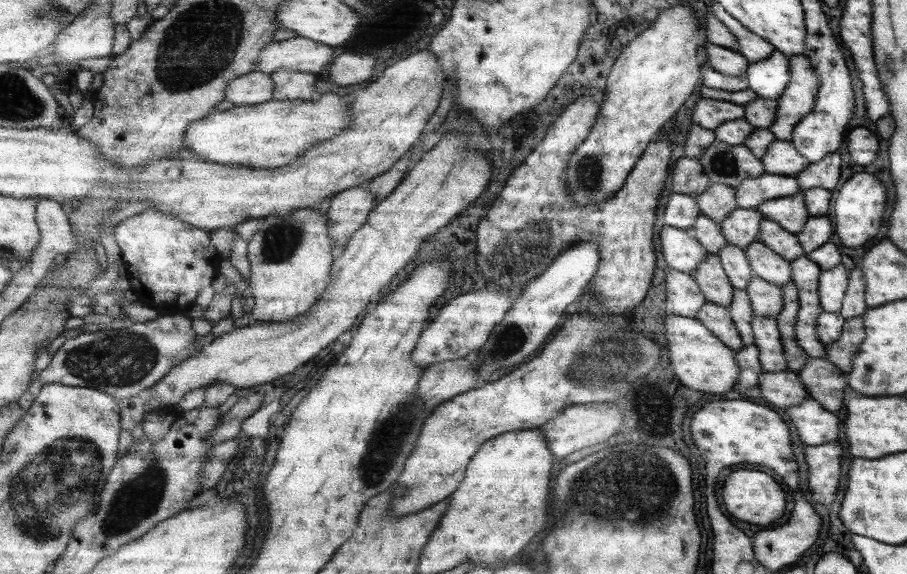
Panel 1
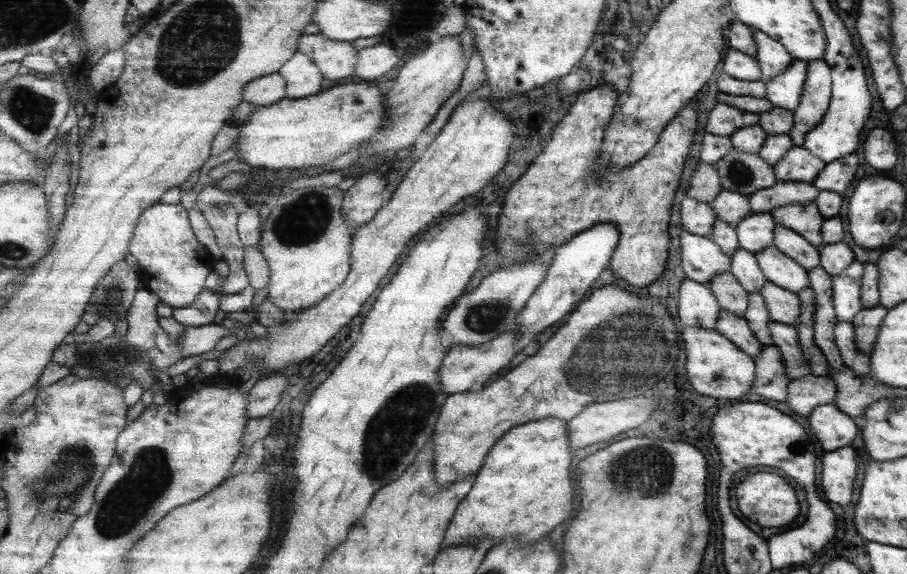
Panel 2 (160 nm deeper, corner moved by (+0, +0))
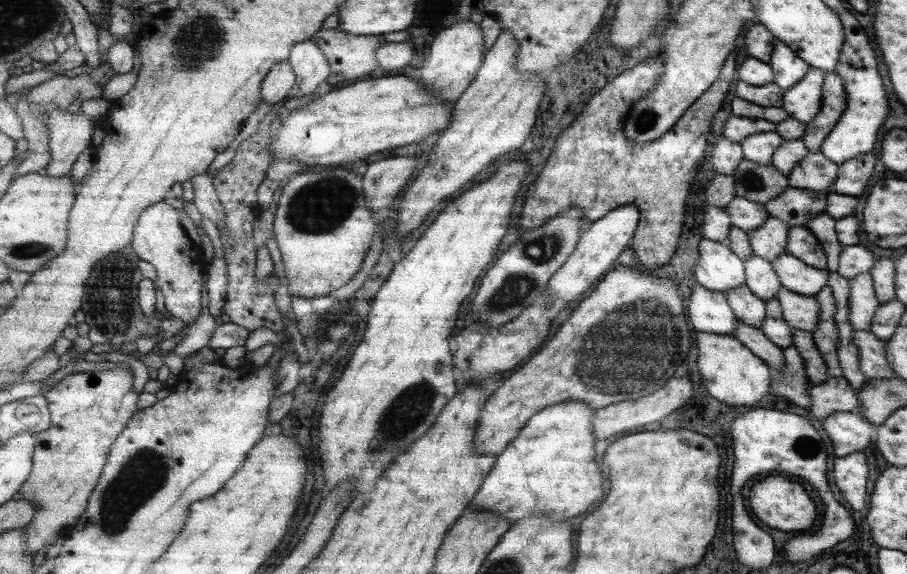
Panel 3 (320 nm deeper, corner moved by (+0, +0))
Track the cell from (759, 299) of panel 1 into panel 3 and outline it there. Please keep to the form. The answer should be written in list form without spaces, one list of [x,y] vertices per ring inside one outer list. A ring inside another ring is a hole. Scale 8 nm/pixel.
[[[782,288],[775,299],[781,305],[783,320],[791,328],[810,333],[816,329],[819,305],[815,297],[801,296]]]

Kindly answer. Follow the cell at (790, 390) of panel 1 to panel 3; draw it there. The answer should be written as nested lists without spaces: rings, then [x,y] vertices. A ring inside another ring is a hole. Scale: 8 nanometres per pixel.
[[[829,376],[828,379],[808,390],[811,404],[807,410],[813,418],[823,421],[834,412],[858,412],[860,402],[858,394],[843,377]]]

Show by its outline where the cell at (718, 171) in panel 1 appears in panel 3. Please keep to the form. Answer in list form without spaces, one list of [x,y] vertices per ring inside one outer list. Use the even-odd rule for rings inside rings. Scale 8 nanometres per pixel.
[[[745,158],[731,174],[737,198],[749,199],[761,205],[784,193],[790,186],[788,178],[771,164],[765,166]]]

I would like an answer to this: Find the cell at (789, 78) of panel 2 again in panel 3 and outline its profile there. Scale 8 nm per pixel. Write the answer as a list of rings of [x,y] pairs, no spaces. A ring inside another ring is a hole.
[[[809,67],[808,73],[796,85],[784,91],[783,112],[803,125],[813,121],[822,105],[822,81],[823,72]]]

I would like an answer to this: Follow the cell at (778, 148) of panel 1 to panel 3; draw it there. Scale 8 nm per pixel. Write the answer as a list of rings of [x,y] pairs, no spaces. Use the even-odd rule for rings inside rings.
[[[808,152],[787,176],[791,188],[826,192],[836,180],[838,165],[825,158],[820,152]]]

